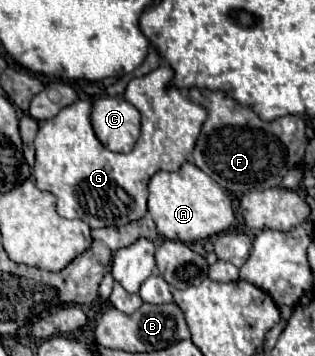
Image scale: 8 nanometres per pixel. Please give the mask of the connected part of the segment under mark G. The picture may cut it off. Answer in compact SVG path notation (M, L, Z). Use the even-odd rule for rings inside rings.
M160 65L152 73L132 79L126 87L126 101L132 103L142 113L142 131L136 147L130 153L114 153L106 149L94 135L90 125L90 101L74 101L64 107L56 117L40 123L40 131L36 135L36 165L34 165L34 181L42 191L50 191L56 197L58 215L66 219L82 219L90 229L102 229L110 225L126 225L130 221L142 219L146 215L146 199L148 199L148 179L156 171L178 171L192 157L194 143L198 139L200 127L206 119L206 109L184 99L178 89L168 89L168 79L172 79L172 71L168 65Z

